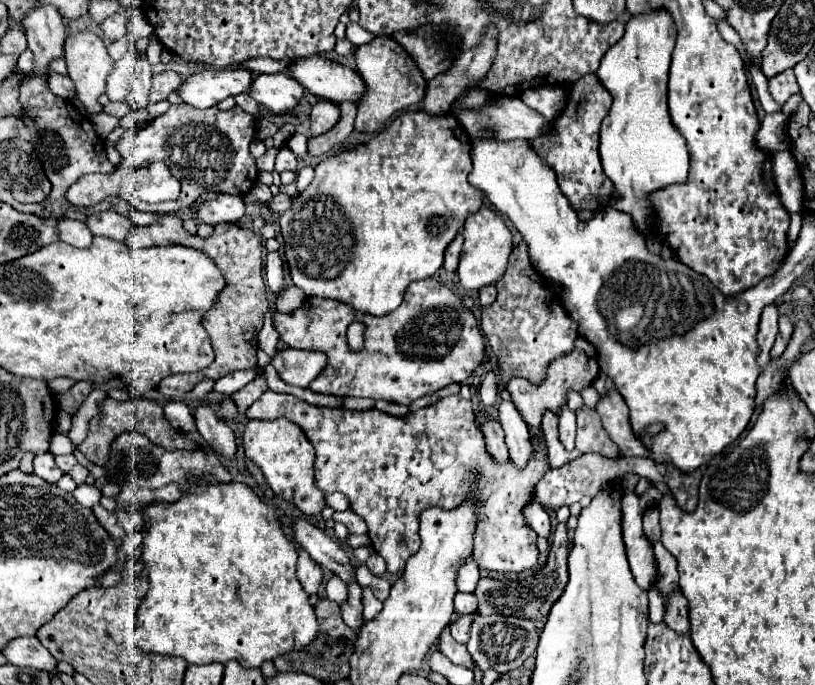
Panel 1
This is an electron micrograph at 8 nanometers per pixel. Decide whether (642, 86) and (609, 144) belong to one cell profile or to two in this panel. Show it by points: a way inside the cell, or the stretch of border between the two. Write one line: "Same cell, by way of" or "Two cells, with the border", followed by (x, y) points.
Same cell, by way of (634, 91), (629, 109)

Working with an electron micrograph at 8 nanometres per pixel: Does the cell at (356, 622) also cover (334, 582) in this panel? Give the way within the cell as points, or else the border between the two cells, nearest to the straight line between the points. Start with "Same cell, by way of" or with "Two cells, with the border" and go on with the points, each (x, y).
Two cells, with the border (339, 605), (342, 602), (344, 602), (344, 600), (346, 600), (347, 598), (347, 583)

